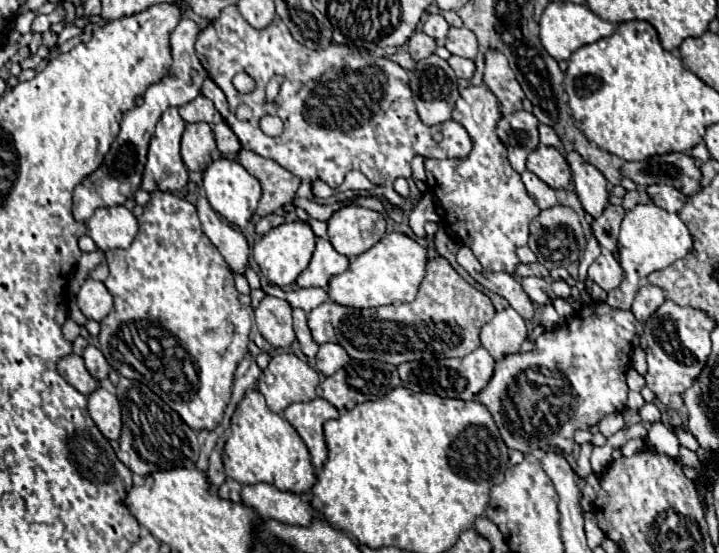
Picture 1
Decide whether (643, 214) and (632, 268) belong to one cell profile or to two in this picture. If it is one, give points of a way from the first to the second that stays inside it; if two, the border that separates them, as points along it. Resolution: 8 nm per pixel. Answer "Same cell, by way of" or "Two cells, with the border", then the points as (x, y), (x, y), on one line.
Same cell, by way of (629, 255), (627, 263)

